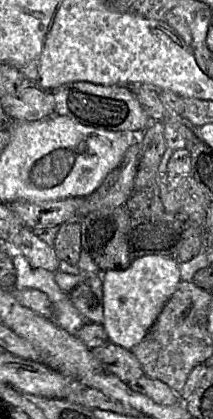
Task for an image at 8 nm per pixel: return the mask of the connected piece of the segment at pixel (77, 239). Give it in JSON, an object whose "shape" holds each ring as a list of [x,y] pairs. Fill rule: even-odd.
{"shape":[[[79,220],[66,222],[58,227],[53,248],[60,262],[77,265],[82,251]]]}

